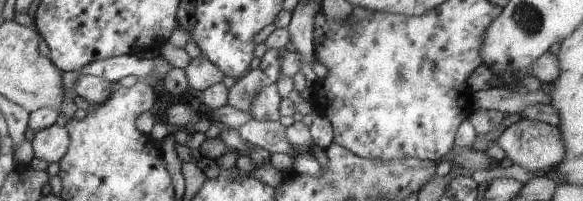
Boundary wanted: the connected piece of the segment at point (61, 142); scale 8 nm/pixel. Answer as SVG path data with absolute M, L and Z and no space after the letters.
M53 124L34 134L34 157L44 159L49 164L61 160L70 149L70 133L64 126Z

